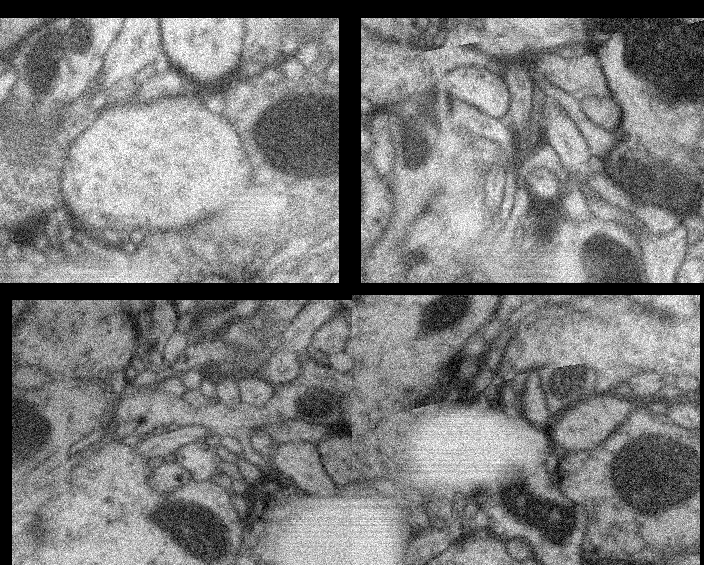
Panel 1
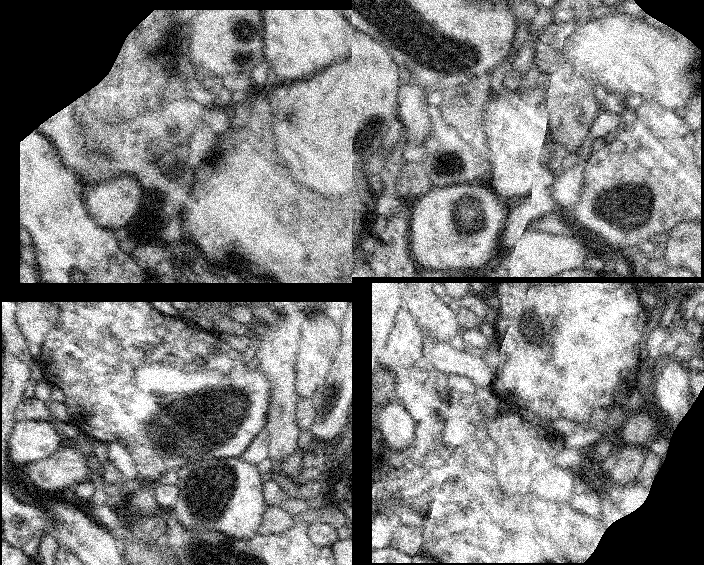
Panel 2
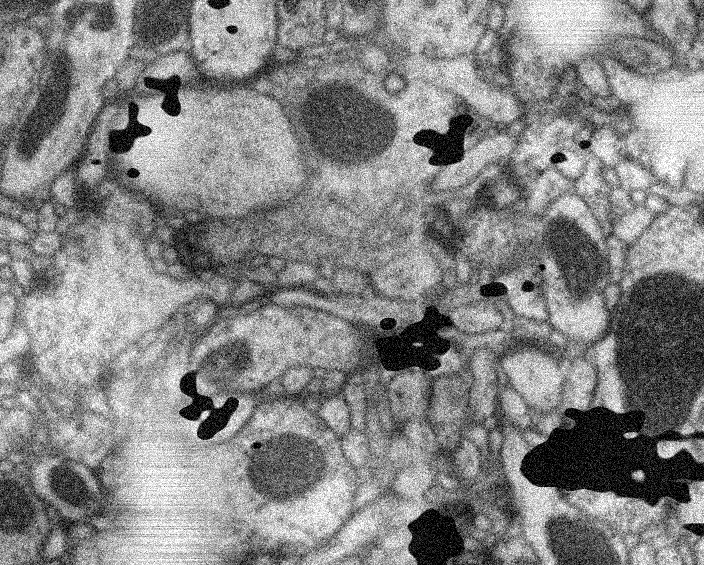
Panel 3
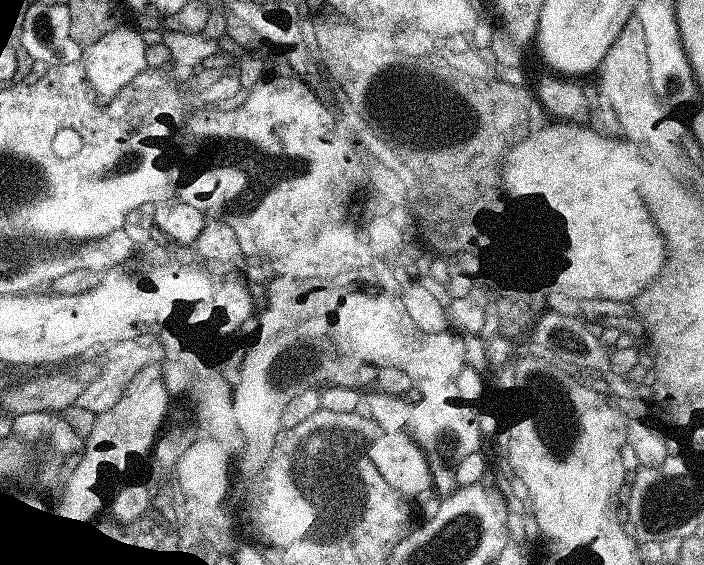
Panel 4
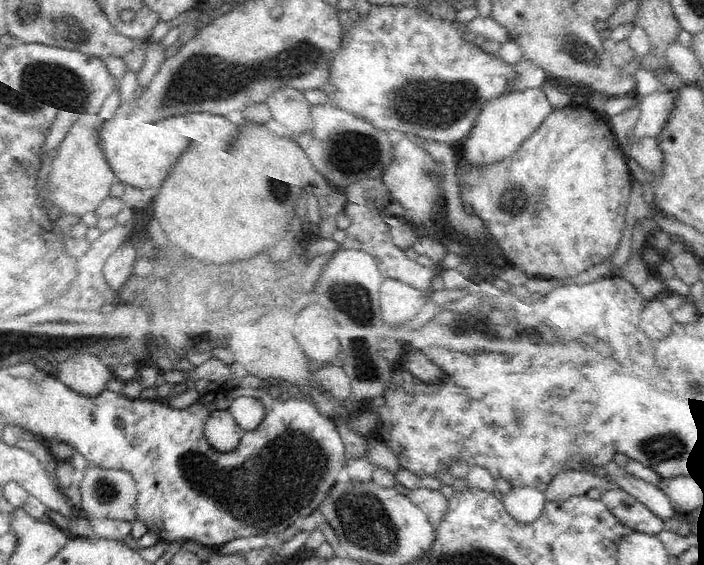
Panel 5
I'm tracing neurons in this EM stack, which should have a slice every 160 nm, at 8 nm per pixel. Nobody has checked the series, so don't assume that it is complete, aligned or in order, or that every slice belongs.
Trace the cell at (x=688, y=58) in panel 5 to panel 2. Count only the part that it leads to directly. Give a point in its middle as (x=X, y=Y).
(x=688, y=247)

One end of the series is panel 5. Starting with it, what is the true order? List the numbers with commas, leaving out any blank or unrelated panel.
5, 2, 3, 1, 4

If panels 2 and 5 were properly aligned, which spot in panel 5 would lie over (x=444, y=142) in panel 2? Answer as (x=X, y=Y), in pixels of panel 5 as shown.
(x=367, y=139)

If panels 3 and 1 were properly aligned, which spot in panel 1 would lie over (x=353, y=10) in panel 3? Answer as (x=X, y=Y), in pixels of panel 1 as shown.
(x=318, y=30)

